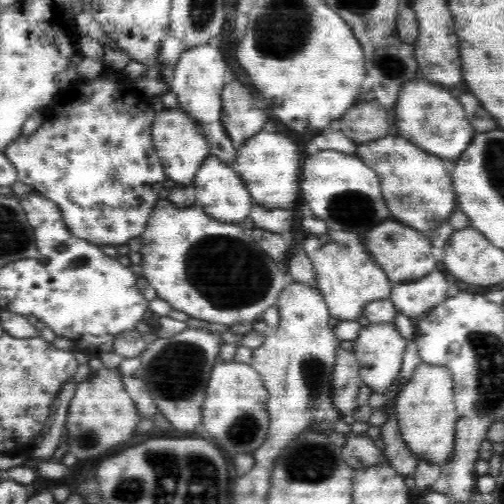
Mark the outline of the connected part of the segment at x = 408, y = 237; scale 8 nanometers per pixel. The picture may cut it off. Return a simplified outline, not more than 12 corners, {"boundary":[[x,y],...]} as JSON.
{"boundary":[[394,220],[364,232],[364,247],[394,283],[436,269],[426,232]]}

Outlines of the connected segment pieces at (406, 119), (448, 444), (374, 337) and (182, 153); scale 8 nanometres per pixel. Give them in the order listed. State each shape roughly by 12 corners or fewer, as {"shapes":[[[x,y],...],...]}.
{"shapes":[[[404,84],[398,134],[440,158],[458,158],[476,134],[452,92]],[[421,363],[395,403],[402,440],[443,466],[455,446],[450,369]],[[394,323],[362,327],[352,352],[360,376],[384,394],[406,341]],[[179,106],[155,114],[165,174],[192,186],[211,155],[205,131]]]}

